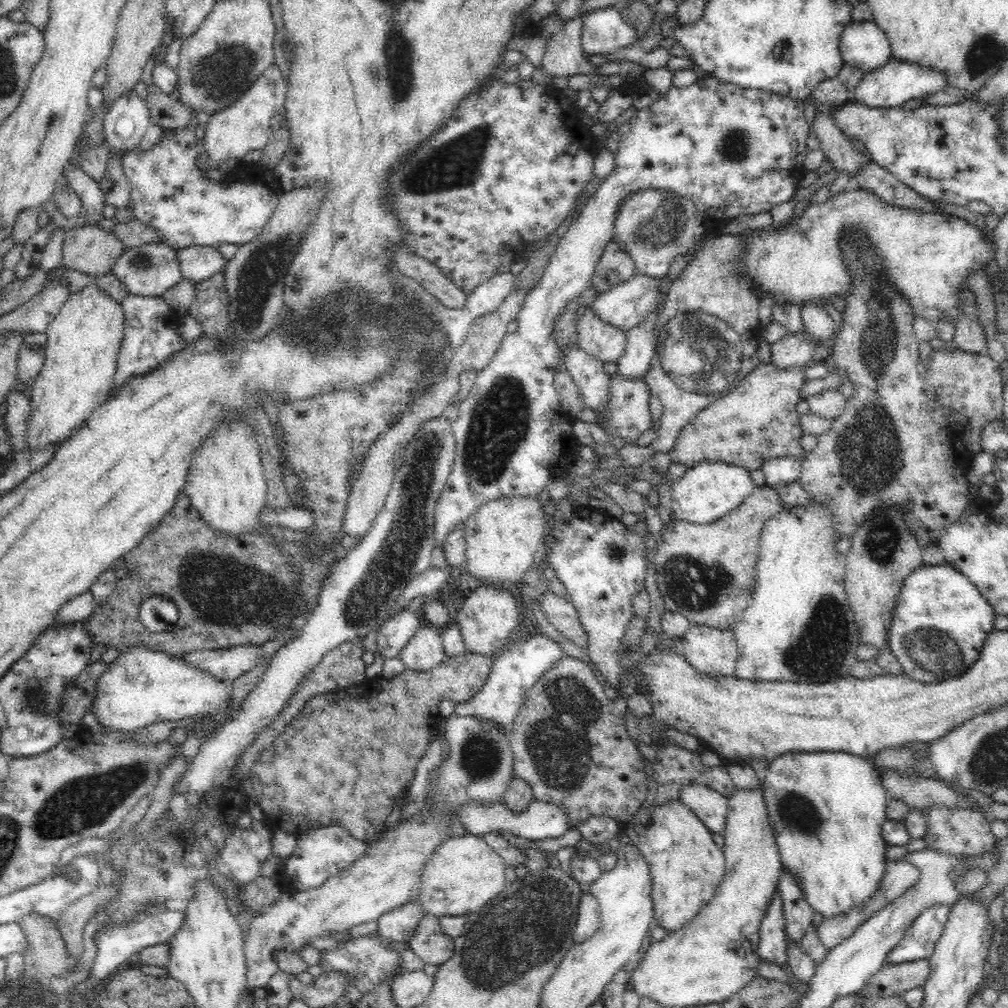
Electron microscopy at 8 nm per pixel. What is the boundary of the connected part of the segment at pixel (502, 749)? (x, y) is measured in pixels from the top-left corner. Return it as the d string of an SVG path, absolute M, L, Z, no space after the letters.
M452 714L447 718L447 721L444 723L444 733L443 738L446 746L445 754L446 756L443 758L443 761L437 767L437 771L433 776L433 781L430 780L429 787L427 788L425 797L423 798L425 811L420 815L412 815L408 819L402 818L396 825L392 828L388 828L386 831L381 833L381 837L379 839L374 839L373 841L368 843L366 850L362 853L361 857L358 857L348 868L342 870L342 872L336 873L332 878L328 878L326 882L320 886L320 888L312 888L312 890L306 890L306 892L282 892L282 894L275 900L274 903L269 905L263 912L260 912L256 915L256 917L251 918L251 927L249 931L243 932L243 942L245 949L245 958L247 965L247 986L252 990L258 988L266 988L270 979L276 972L278 972L278 967L276 967L276 961L274 961L274 951L282 950L286 952L300 952L304 947L310 947L308 941L312 939L312 937L317 936L327 936L327 933L331 930L347 933L347 928L354 926L354 924L362 924L362 922L368 922L369 920L377 920L378 917L382 916L385 912L390 910L394 910L394 908L398 908L407 902L412 900L416 900L417 896L420 894L420 884L422 880L422 874L424 874L424 864L428 862L428 858L436 852L436 848L440 846L440 844L444 844L446 840L450 840L452 838L452 828L456 826L456 824L460 824L460 810L466 806L466 804L471 804L471 806L481 806L482 808L486 808L486 806L492 806L492 804L505 804L504 796L506 796L506 790L508 790L508 786L510 786L510 782L512 782L512 778L514 778L515 774L513 771L514 764L514 755L512 752L511 741L509 740L509 732L505 730L500 723L492 723L492 721L488 721L488 719L482 719L482 717L457 717Z

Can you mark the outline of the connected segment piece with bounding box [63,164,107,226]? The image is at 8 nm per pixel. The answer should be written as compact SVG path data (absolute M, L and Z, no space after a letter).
M71 164L64 168L63 174L70 179L70 182L68 182L70 188L76 192L82 201L86 224L98 226L100 220L105 218L102 212L104 212L104 207L107 205L106 195L104 195L104 191L102 191L98 182L90 178L80 168L71 166Z

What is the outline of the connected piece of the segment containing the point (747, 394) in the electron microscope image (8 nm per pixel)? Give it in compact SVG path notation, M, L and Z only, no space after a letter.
M760 363L744 380L728 393L698 412L680 432L676 446L669 453L673 463L682 463L690 468L704 462L734 464L750 472L761 468L768 460L784 456L803 456L798 440L803 435L799 425L796 404L801 401L802 390L809 379L804 365L778 367L774 363Z

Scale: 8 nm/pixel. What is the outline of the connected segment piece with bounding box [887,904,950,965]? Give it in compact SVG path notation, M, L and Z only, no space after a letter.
M943 904L924 908L910 924L901 944L888 955L887 963L894 965L930 958L943 933L949 910L950 907Z

